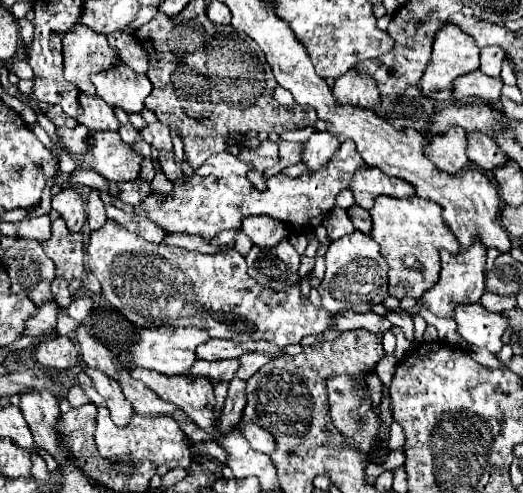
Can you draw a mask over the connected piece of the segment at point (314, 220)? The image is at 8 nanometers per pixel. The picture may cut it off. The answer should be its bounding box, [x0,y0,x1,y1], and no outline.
[133,140,367,242]

